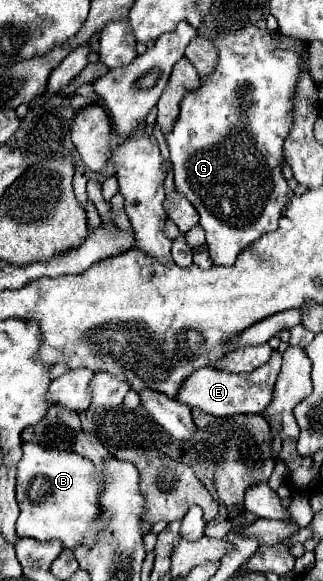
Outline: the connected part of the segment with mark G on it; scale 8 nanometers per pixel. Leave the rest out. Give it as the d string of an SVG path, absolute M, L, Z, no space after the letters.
M249 24L249 26L243 26L239 28L235 34L233 32L219 32L219 34L213 34L211 36L211 42L215 44L215 48L219 50L219 58L217 58L217 64L211 72L211 76L205 76L201 78L201 86L191 90L189 94L185 94L185 98L181 100L181 108L179 108L179 116L171 128L171 132L165 134L165 142L167 142L167 148L169 148L169 156L171 156L171 162L173 162L173 172L175 172L175 186L181 194L185 194L189 198L189 202L199 210L199 224L203 226L205 230L205 236L207 236L207 248L210 253L211 260L217 264L217 266L231 266L235 264L235 258L238 254L253 240L257 240L257 236L263 236L267 232L273 232L277 228L277 220L279 216L283 214L285 206L287 206L287 196L289 196L289 186L287 186L287 178L283 176L283 140L287 138L289 134L289 128L293 124L293 94L295 94L295 88L297 88L297 80L299 80L299 74L303 72L305 68L305 48L295 44L291 48L283 48L281 46L281 34L279 32L271 32L271 30L259 30L257 26Z

